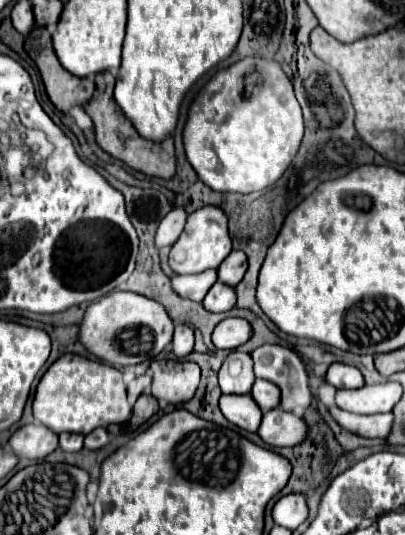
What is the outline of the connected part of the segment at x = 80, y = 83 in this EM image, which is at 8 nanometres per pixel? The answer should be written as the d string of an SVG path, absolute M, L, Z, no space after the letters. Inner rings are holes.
M34 25L32 31L28 33L26 41L24 41L24 49L26 49L26 53L32 57L32 61L36 63L36 67L38 67L38 71L40 71L40 77L42 77L42 81L44 81L44 85L46 85L46 93L48 93L50 101L52 101L60 111L68 113L70 105L84 105L84 103L88 103L88 101L92 99L92 95L94 95L94 77L86 77L86 79L76 77L76 75L68 73L68 71L60 65L54 49L52 49L52 39L50 39L50 33L48 33L46 27Z

